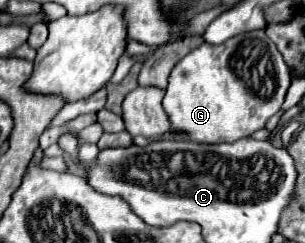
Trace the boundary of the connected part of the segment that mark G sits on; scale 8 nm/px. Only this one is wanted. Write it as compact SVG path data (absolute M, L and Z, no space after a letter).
M265 30L229 38L221 46L201 44L169 76L163 98L163 108L171 122L169 130L197 144L221 144L247 138L265 128L267 120L281 110L289 82L289 68Z

